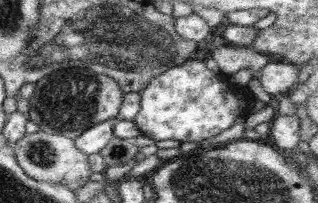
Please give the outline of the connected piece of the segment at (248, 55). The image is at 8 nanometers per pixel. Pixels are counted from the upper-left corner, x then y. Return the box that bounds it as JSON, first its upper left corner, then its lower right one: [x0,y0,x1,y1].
[211,44,269,76]

